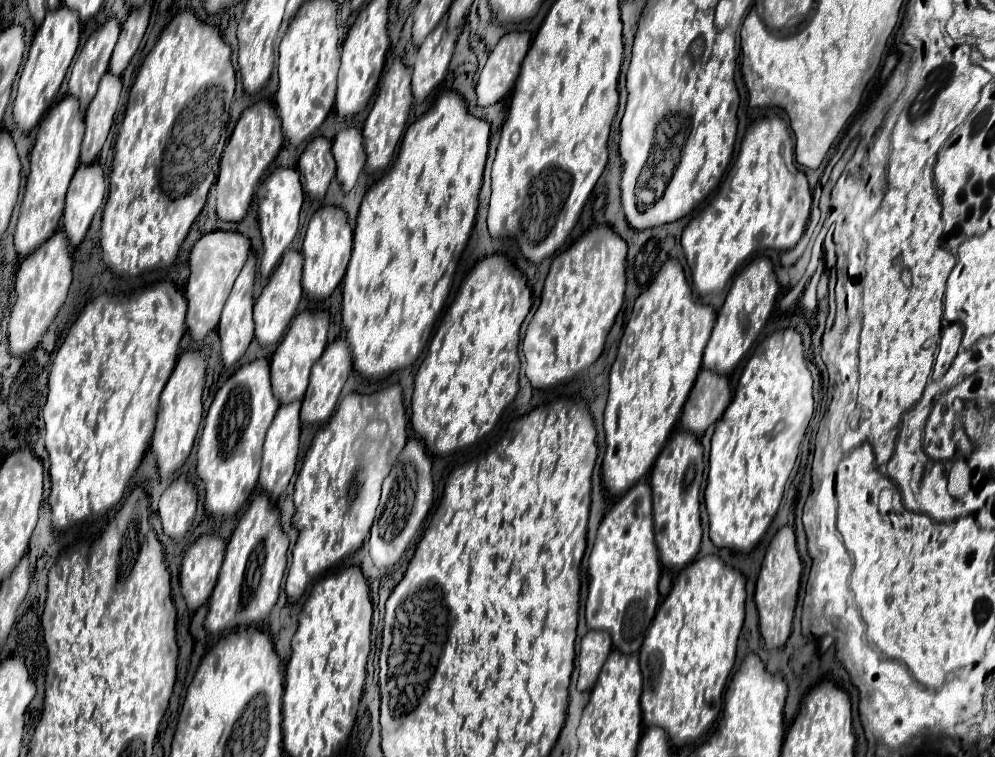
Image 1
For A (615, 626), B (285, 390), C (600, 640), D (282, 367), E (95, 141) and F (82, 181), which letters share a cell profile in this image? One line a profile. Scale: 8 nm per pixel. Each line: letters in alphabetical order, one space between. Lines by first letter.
A
B D
C
E
F

